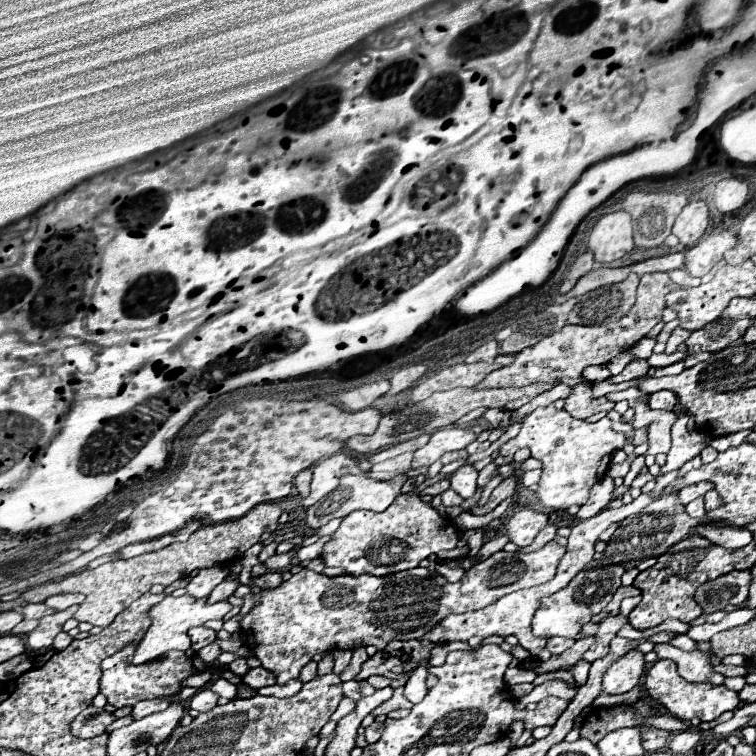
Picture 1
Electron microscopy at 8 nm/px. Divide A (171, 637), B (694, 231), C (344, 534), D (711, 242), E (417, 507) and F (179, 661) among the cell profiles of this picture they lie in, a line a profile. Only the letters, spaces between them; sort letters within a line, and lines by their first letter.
A
B
C E
D
F

